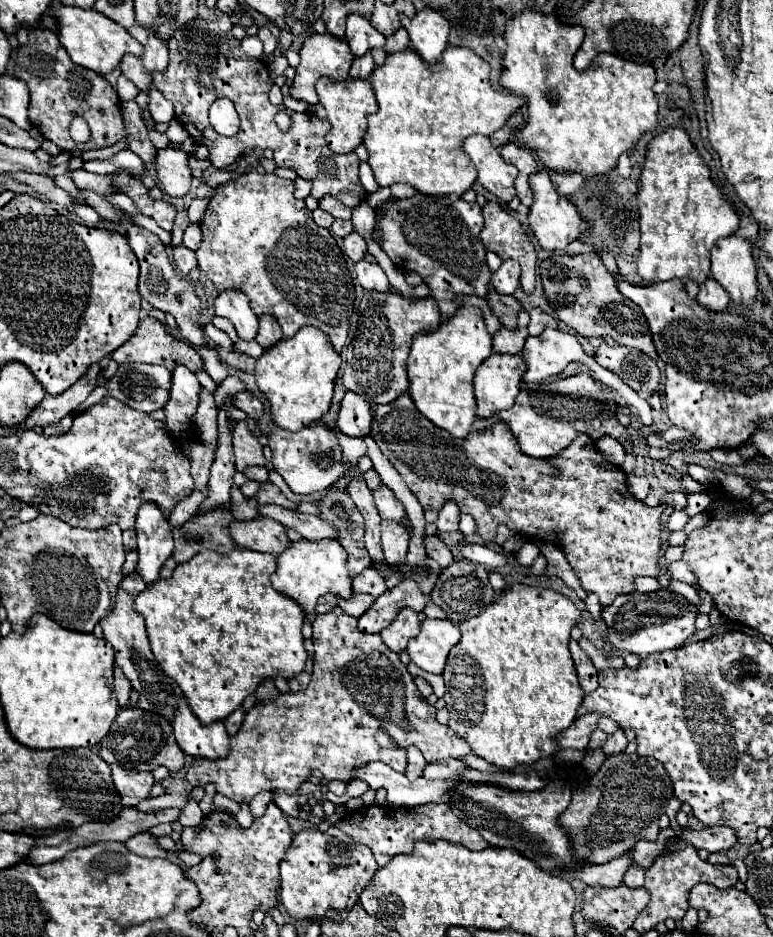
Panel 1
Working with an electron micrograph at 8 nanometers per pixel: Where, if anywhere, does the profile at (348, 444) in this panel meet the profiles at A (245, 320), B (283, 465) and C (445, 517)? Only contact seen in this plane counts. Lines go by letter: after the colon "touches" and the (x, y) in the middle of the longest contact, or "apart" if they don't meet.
A: apart
B: touches (342, 451)
C: apart

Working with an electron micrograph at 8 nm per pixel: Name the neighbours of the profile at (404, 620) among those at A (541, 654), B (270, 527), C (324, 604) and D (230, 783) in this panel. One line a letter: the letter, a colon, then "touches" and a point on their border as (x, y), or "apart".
A: apart
B: apart
C: apart
D: touches (386, 645)

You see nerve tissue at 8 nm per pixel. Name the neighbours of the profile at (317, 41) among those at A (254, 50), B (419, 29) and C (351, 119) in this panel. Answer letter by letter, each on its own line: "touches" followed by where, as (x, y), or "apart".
A: apart
B: apart
C: touches (327, 80)

